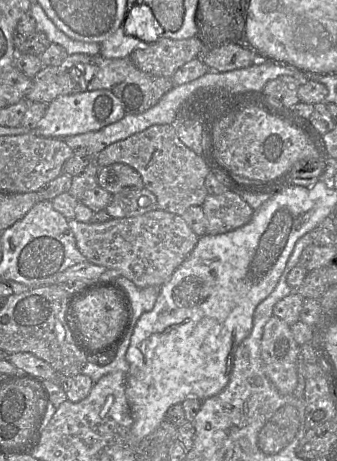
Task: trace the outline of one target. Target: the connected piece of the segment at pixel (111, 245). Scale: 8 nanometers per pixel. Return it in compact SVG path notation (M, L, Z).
M158 209L104 223L83 223L73 218L68 225L87 262L115 269L139 288L161 287L189 256L199 238L181 216Z

